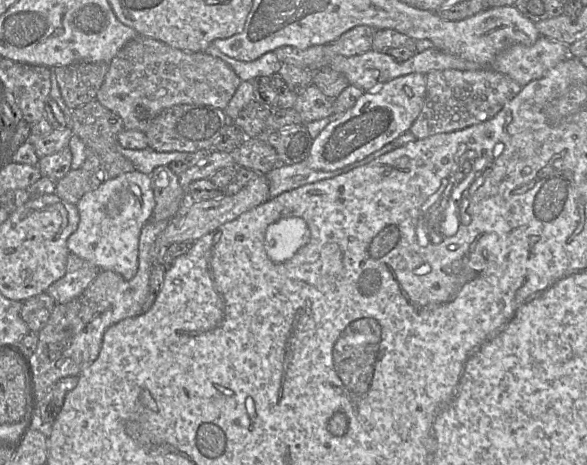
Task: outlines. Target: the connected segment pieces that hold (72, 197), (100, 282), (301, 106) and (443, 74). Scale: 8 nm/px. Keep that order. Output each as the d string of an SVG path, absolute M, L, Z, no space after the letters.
M93 100L72 111L71 130L85 146L86 159L80 168L70 170L56 183L55 194L62 200L76 205L87 192L96 189L103 182L119 175L135 171L131 161L117 151L117 136L124 129L121 117Z
M149 220L143 226L139 237L138 270L132 279L125 280L114 271L101 270L78 297L55 305L46 325L38 332L36 350L29 357L38 401L44 398L58 380L78 376L97 359L107 328L126 318L143 314L143 304L151 291L151 248L170 220Z
M311 84L298 95L294 109L300 114L303 124L334 116L334 100L325 96L321 90Z
M483 67L479 70L435 70L426 75L423 108L410 128L416 139L462 130L493 118L523 88L509 76Z

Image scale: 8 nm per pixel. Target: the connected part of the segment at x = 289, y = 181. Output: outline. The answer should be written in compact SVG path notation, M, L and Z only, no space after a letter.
M304 161L293 165L278 165L266 175L269 183L270 198L275 198L283 192L291 191L306 184L319 182L344 174L356 165L350 164L337 170L315 170Z

